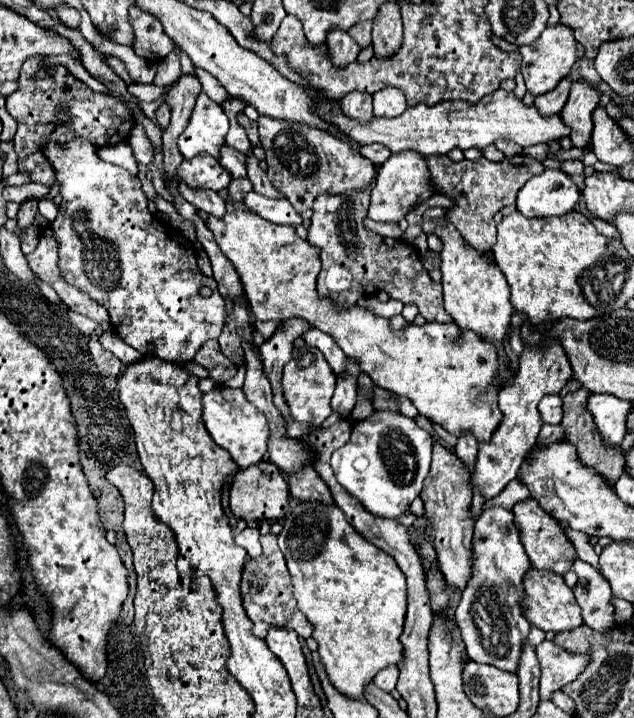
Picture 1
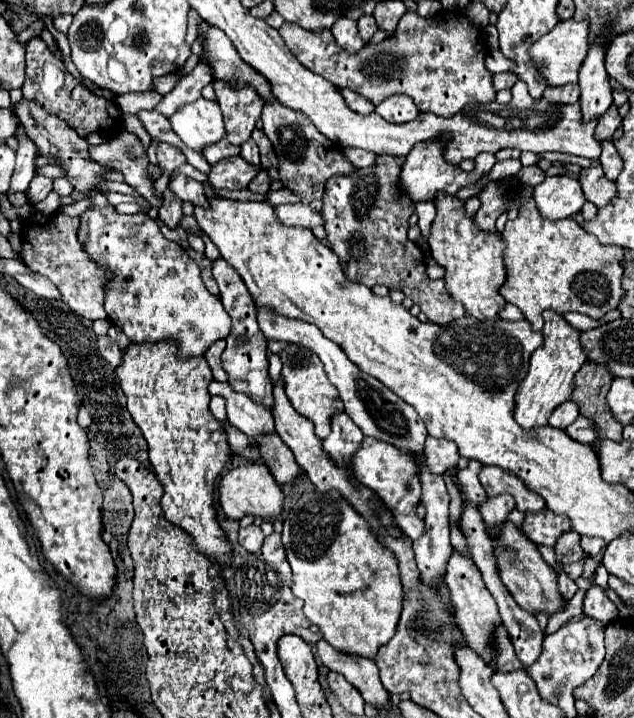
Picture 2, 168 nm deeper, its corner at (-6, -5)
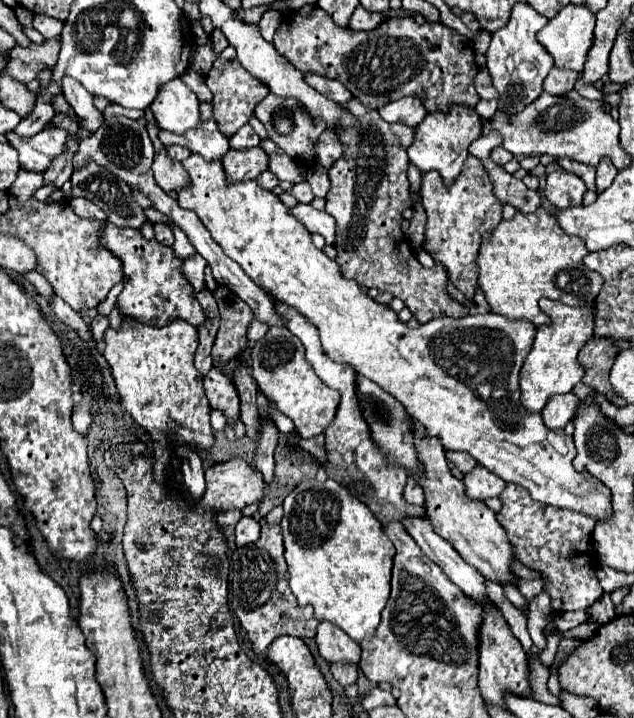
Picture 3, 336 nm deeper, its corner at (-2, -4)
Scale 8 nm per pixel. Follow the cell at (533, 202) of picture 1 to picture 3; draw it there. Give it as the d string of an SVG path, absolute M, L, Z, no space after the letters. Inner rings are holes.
M556 170L546 176L544 196L558 210L580 206L584 192L586 186L576 174L570 174L566 170Z

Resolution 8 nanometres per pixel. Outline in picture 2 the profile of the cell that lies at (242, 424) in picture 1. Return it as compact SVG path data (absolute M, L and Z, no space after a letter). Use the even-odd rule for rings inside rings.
M224 423L224 429L226 429L226 433L228 433L228 441L230 441L230 447L232 447L232 451L240 451L240 449L244 449L246 445L248 445L248 437L244 435L244 433L240 433L240 431L236 431L230 423Z

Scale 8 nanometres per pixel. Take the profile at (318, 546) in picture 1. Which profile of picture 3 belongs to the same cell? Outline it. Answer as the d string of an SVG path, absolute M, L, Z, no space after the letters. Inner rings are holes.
M304 480L300 482L286 498L284 498L284 518L282 518L282 534L284 534L284 558L288 562L288 574L290 574L290 590L296 596L300 606L310 604L314 608L314 616L318 620L328 620L332 624L336 624L338 628L342 628L354 642L362 642L362 640L370 640L370 636L374 636L378 624L380 624L380 614L382 608L386 606L386 600L390 596L390 572L392 572L392 558L394 558L394 544L390 542L390 538L384 534L382 524L378 524L378 520L374 520L374 512L370 512L370 508L366 508L366 504L362 504L360 500L352 498L346 488L342 488L342 484L334 484L334 480Z

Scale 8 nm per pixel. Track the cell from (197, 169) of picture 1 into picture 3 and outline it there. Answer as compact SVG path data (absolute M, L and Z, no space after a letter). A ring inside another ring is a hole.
M260 146L248 150L230 150L226 156L222 156L222 166L228 182L254 180L266 170L266 162L268 154Z

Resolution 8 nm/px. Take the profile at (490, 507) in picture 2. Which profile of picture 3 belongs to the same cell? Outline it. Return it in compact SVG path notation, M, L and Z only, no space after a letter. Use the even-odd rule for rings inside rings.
M476 468L474 472L464 476L466 494L472 500L486 500L486 498L498 498L502 494L502 488L506 488L506 482L500 476L494 476L494 472L486 468Z

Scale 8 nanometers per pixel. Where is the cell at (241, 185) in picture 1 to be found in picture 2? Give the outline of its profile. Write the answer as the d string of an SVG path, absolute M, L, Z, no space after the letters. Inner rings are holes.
M260 171L260 173L252 179L252 183L248 185L248 189L250 189L252 193L268 193L268 191L270 191L270 183L272 183L272 179L268 177L268 173L266 173L266 171Z

